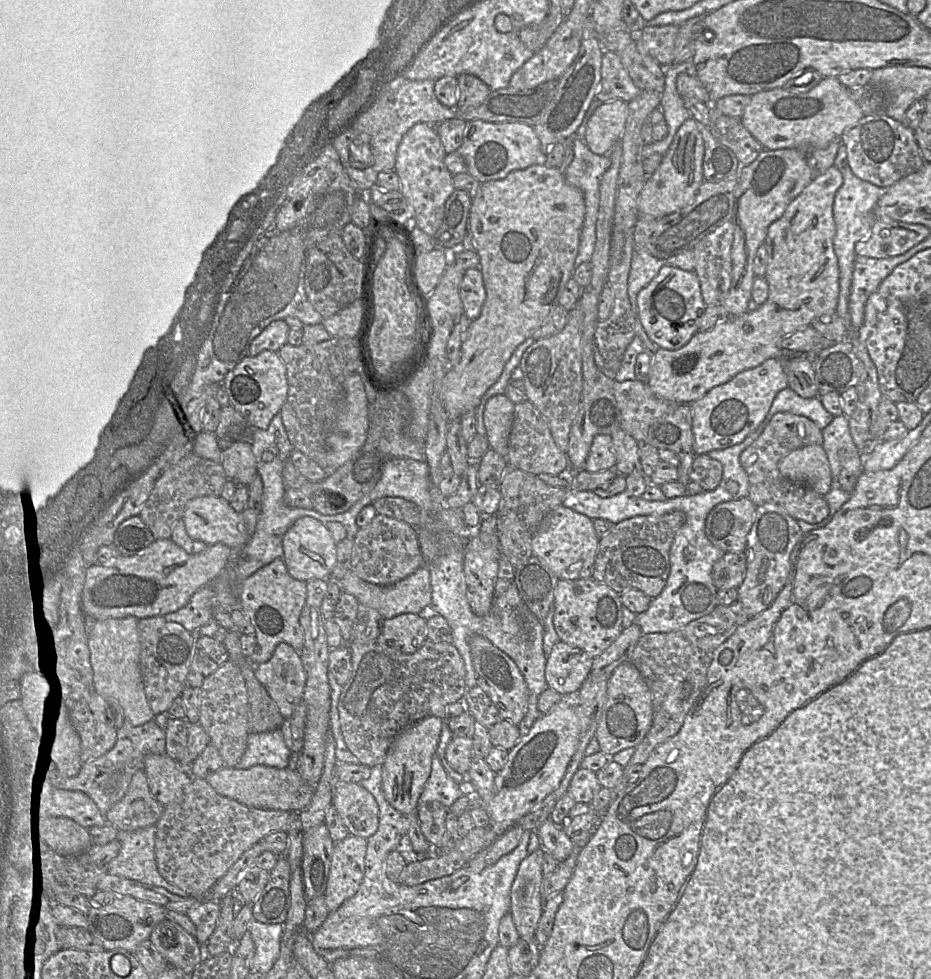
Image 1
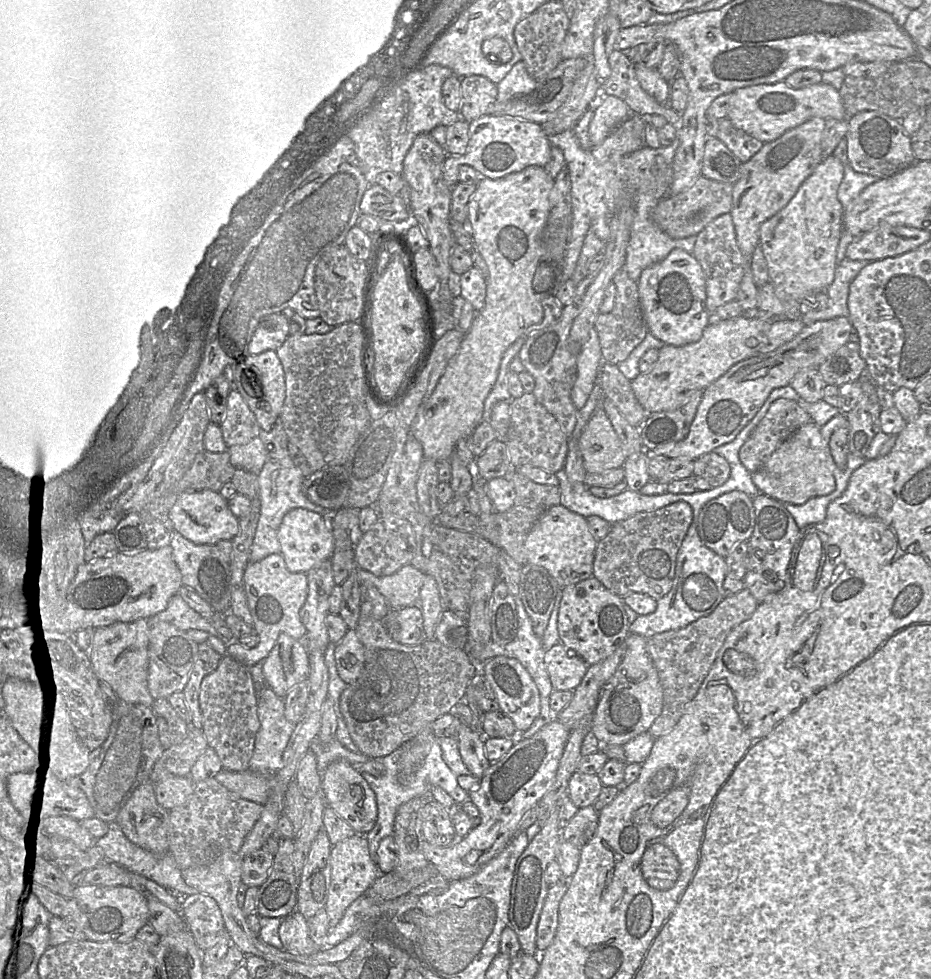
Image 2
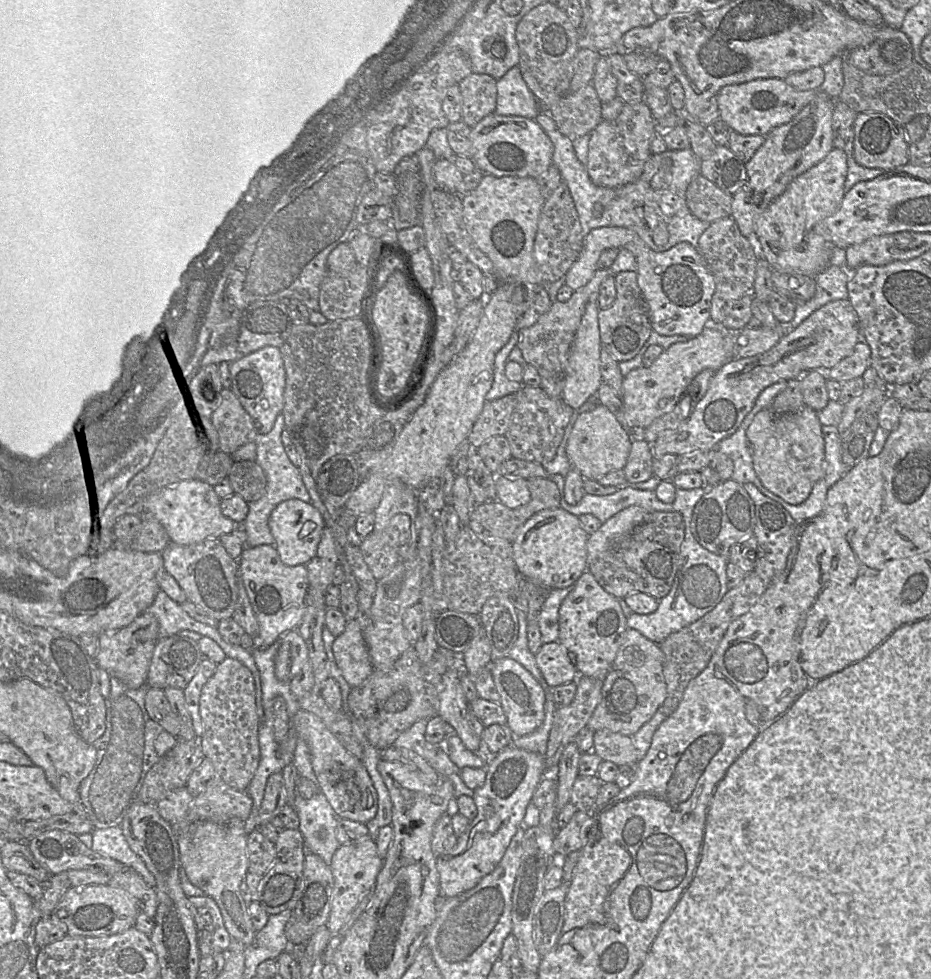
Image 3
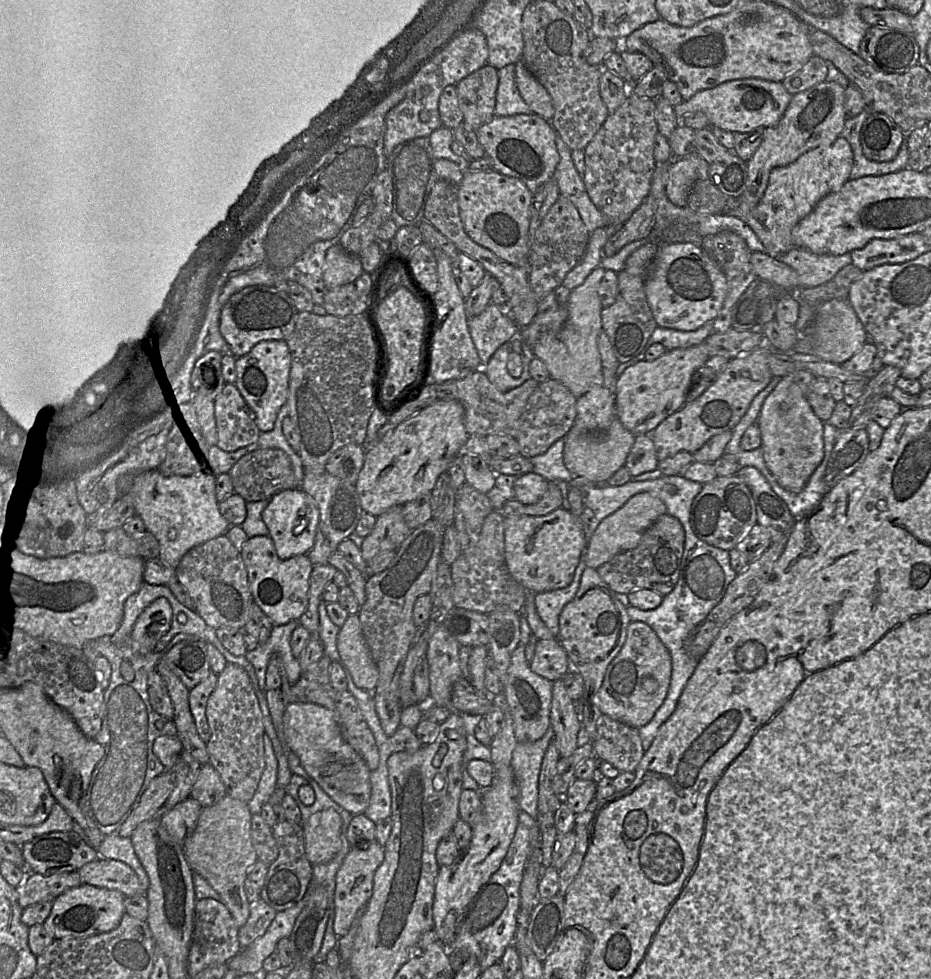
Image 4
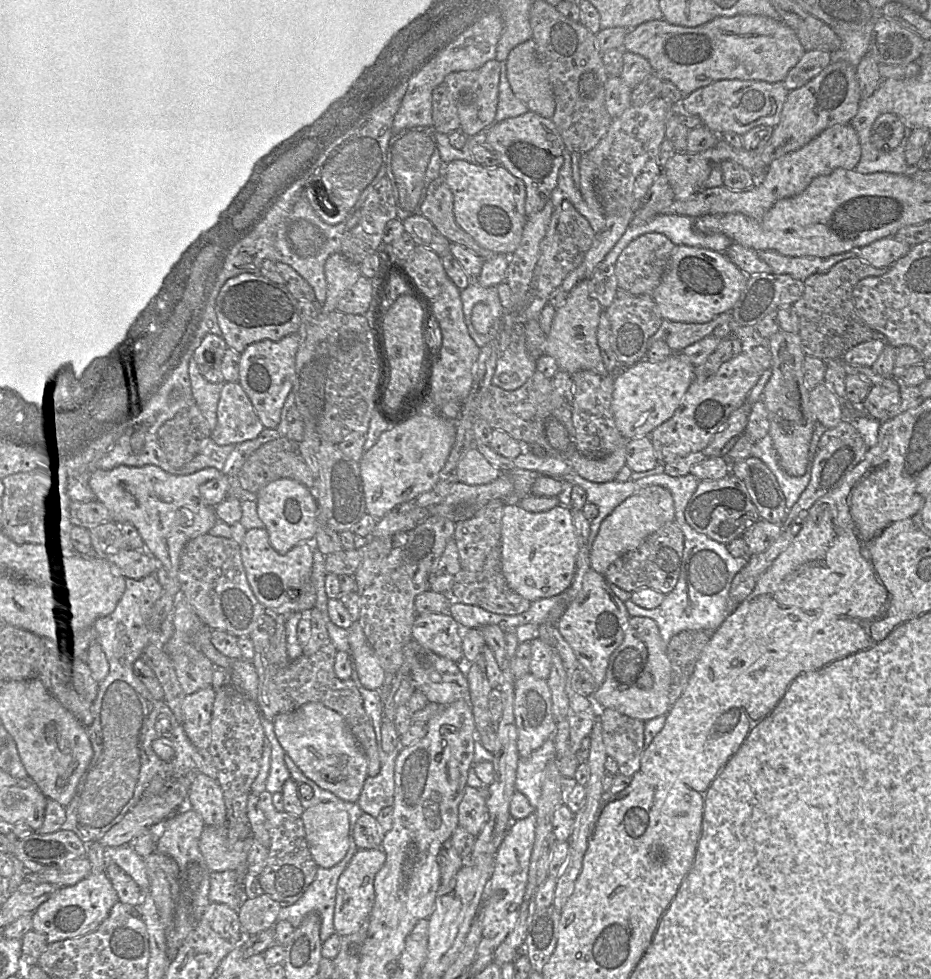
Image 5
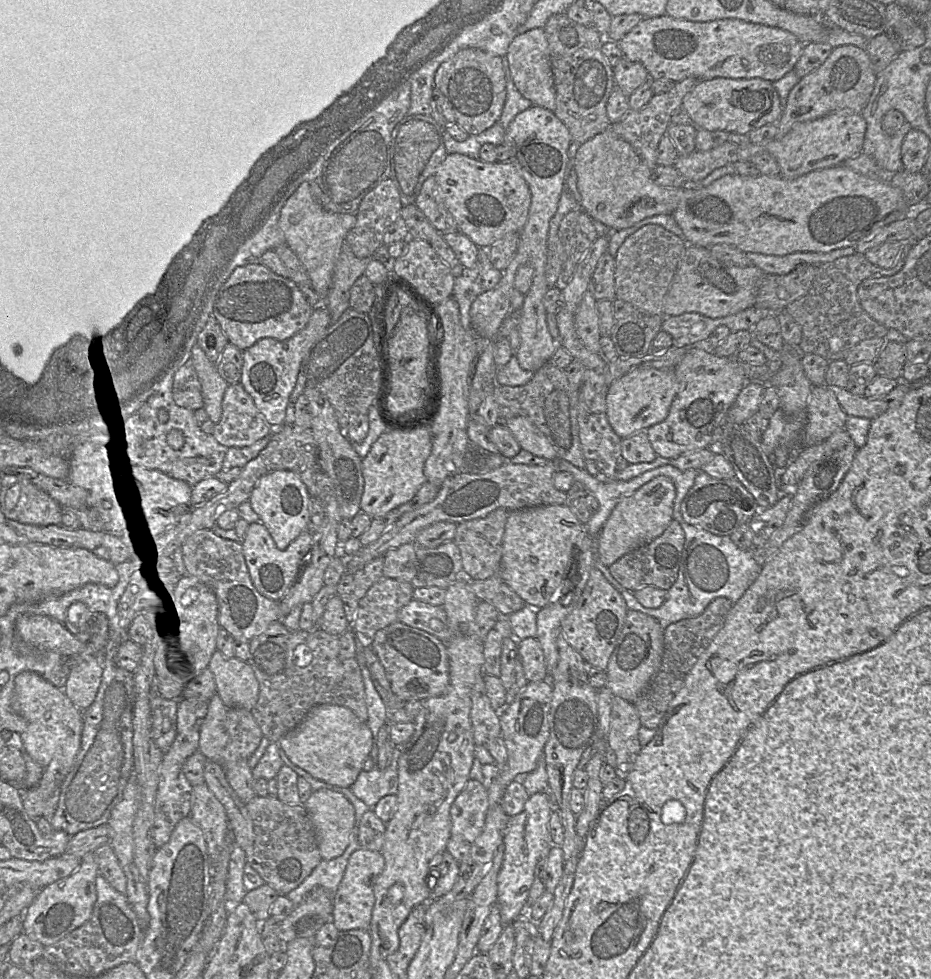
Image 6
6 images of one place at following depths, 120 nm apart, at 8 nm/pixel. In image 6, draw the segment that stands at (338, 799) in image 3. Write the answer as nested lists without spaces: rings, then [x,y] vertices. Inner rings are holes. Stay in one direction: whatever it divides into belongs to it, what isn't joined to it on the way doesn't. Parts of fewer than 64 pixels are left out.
[[[321,704],[313,706],[303,720],[279,741],[290,761],[314,778],[327,784],[350,788],[356,781],[373,745],[371,731],[347,707]]]

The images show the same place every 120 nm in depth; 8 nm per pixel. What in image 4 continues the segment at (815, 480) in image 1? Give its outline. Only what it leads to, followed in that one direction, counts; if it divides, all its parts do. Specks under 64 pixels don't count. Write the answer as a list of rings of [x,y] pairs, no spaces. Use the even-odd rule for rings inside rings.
[[[788,374],[781,377],[776,387],[765,398],[757,419],[757,425],[761,433],[761,448],[767,468],[782,488],[792,493],[799,493],[823,459],[824,422],[813,412],[804,392],[795,383],[793,375]]]

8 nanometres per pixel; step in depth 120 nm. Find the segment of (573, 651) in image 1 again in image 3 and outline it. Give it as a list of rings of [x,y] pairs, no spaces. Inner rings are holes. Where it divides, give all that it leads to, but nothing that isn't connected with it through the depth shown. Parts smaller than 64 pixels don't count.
[[[560,642],[542,644],[535,658],[550,688],[576,681],[579,676],[568,657],[567,649]]]

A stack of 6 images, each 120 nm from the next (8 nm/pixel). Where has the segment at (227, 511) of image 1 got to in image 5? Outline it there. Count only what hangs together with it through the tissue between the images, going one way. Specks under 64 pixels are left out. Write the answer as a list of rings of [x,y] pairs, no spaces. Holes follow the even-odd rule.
[[[154,465],[140,467],[119,466],[111,470],[96,470],[89,479],[89,486],[97,500],[109,510],[112,520],[117,524],[130,522],[139,531],[146,551],[155,558],[159,566],[166,569],[171,578],[178,578],[180,556],[185,545],[193,538],[209,533],[218,521],[214,507],[207,505],[199,487],[223,473],[208,467],[188,475],[170,474]]]

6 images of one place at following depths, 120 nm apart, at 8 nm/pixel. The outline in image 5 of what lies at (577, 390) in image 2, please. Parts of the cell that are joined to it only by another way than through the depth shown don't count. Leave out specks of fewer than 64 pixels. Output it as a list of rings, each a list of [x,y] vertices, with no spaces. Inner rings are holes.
[[[590,279],[581,280],[567,295],[565,303],[556,309],[550,331],[542,345],[542,352],[553,357],[559,369],[570,375],[581,370],[590,370],[600,375],[607,375],[603,362],[602,350],[597,343],[597,330],[600,315],[604,310],[589,290]]]

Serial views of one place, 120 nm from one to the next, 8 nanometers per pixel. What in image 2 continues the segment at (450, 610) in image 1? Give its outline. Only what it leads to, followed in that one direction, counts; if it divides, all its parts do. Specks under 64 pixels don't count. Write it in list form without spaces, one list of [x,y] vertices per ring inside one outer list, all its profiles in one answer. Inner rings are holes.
[[[516,598],[516,610],[518,615],[518,631],[515,639],[506,645],[498,645],[490,640],[487,644],[483,646],[481,651],[477,654],[476,657],[476,666],[477,672],[478,668],[482,667],[487,661],[496,657],[496,656],[506,656],[509,658],[517,659],[522,666],[528,671],[530,676],[532,677],[533,681],[535,682],[539,694],[540,694],[540,706],[541,711],[539,716],[535,719],[532,725],[525,731],[517,731],[515,732],[514,736],[511,738],[513,739],[514,743],[522,740],[527,739],[533,736],[536,732],[538,732],[543,726],[548,724],[551,720],[555,719],[553,711],[550,708],[550,695],[554,688],[552,687],[549,674],[544,663],[544,654],[545,650],[542,646],[542,638],[538,637],[535,632],[533,631],[533,626],[530,617],[528,616],[523,603],[520,598]]]

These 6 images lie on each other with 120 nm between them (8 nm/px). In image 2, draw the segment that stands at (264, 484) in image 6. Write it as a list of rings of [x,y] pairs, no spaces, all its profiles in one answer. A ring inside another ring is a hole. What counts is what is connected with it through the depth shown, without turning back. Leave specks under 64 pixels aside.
[[[299,507],[287,512],[278,529],[278,540],[285,564],[291,572],[307,573],[320,562],[331,559],[335,550],[331,521],[321,513]]]

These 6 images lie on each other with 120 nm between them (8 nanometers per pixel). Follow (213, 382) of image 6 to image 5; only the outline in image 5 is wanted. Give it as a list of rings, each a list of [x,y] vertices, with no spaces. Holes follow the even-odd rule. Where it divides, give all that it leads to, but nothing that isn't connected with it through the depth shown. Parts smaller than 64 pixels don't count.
[[[194,357],[189,363],[189,378],[194,402],[205,417],[209,429],[212,431],[217,424],[217,407],[222,384],[207,381],[200,373]]]

